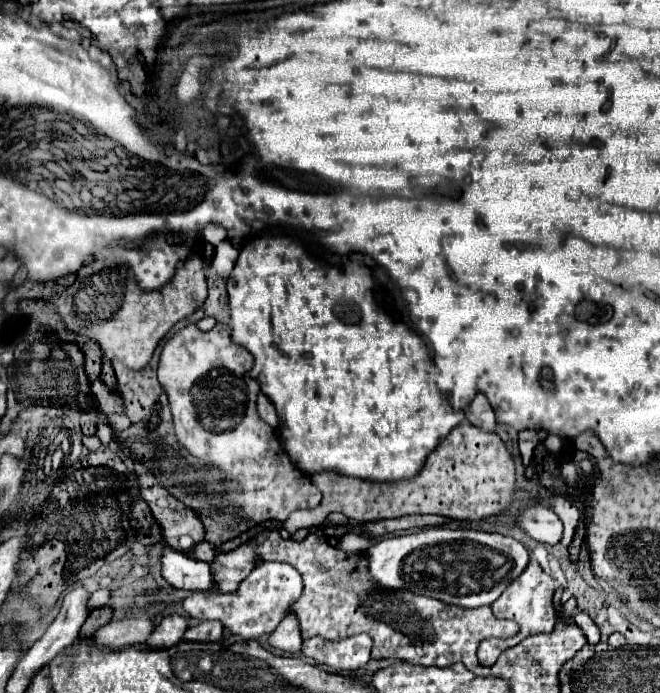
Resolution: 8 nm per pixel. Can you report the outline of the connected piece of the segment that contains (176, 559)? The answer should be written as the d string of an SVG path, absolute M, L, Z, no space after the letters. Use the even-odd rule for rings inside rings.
M172 549L164 551L162 577L178 589L192 589L192 591L214 589L214 573L210 573L208 563L190 559L184 553Z

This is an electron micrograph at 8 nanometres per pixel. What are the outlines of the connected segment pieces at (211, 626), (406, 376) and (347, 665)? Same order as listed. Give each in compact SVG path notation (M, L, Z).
M200 621L194 627L188 627L184 637L186 641L220 641L224 625L220 621Z
M258 237L244 245L240 251L240 257L236 261L236 267L228 279L228 295L230 295L230 323L232 323L232 341L244 345L254 355L254 365L250 369L250 377L254 377L260 383L262 393L272 401L276 407L278 417L284 421L290 435L280 435L282 445L298 469L302 473L312 475L318 471L334 471L346 477L356 479L368 479L374 483L390 483L390 481L404 481L410 477L416 477L426 461L426 457L438 447L438 443L450 435L454 427L464 421L464 411L454 411L446 401L442 401L442 395L432 389L428 383L428 373L432 371L432 359L428 355L428 349L424 341L410 331L402 323L394 323L386 313L382 313L372 297L372 277L370 269L364 263L348 261L346 267L328 265L324 261L314 261L304 247L292 239L284 237Z
M362 633L342 639L342 641L324 641L322 637L314 637L302 643L302 653L312 657L316 663L356 671L370 661L371 637Z

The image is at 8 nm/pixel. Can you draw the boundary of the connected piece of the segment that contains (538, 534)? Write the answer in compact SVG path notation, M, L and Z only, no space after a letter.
M540 503L528 507L524 515L518 519L518 525L536 541L546 545L556 545L562 537L562 521L558 515Z

